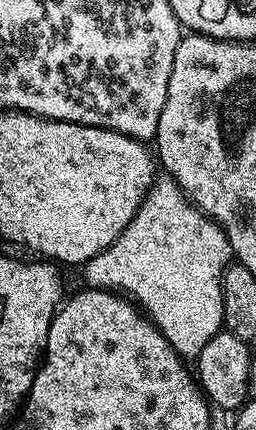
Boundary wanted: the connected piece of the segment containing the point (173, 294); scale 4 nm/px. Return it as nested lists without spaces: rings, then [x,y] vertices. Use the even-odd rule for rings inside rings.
[[[169,175],[155,180],[143,197],[132,223],[104,251],[88,257],[81,270],[91,289],[109,289],[125,295],[139,306],[149,321],[183,359],[197,358],[198,353],[222,328],[222,273],[231,264],[230,241],[219,225],[205,217],[190,203],[182,188]]]

